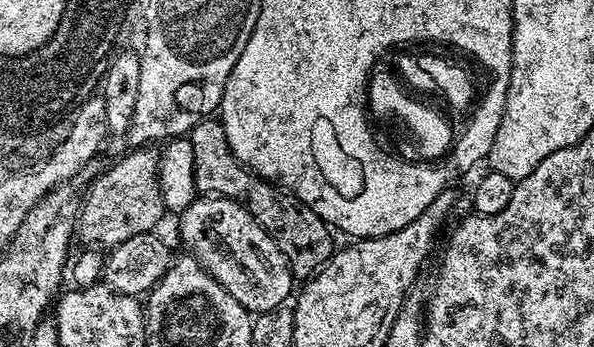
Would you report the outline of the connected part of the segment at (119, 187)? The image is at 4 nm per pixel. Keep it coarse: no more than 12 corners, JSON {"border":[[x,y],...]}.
{"border":[[134,148],[86,187],[83,247],[116,247],[167,213],[160,154]]}

